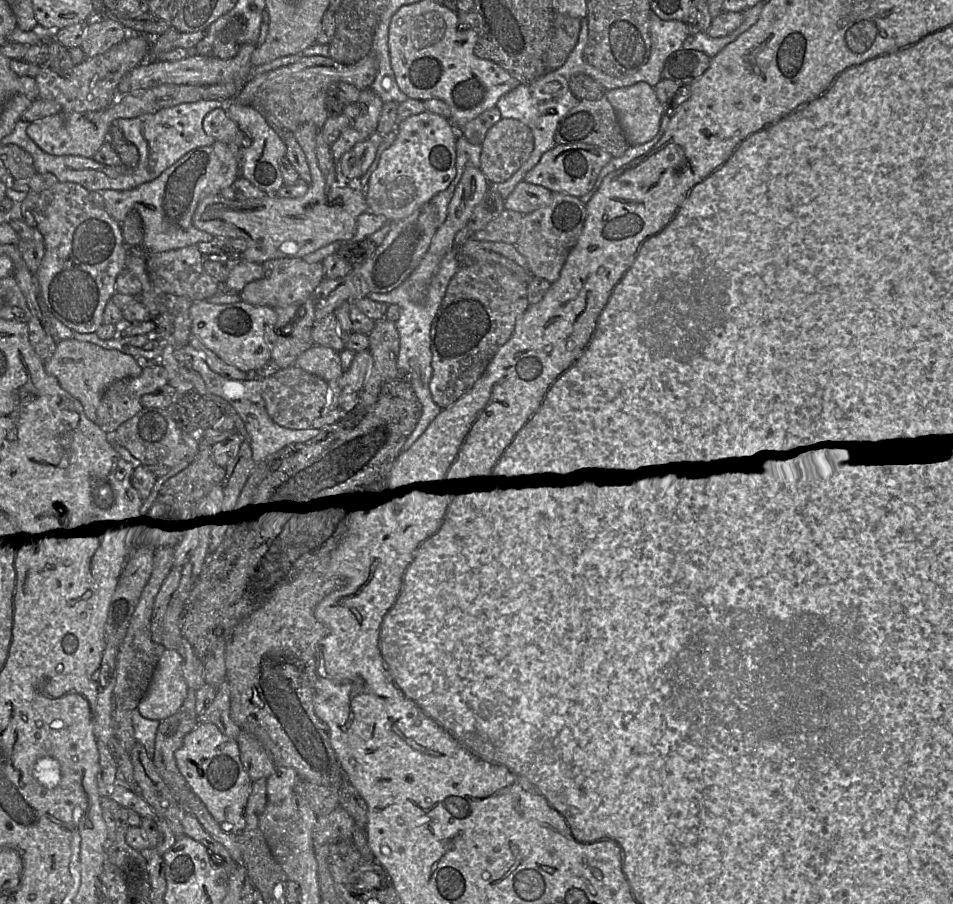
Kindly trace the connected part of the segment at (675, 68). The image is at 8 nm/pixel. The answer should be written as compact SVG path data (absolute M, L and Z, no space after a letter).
M680 49L667 58L662 78L690 85L708 69L710 61L701 51Z

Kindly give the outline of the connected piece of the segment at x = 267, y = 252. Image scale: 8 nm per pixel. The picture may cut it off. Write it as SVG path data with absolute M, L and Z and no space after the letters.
M305 123L293 132L293 136L306 156L311 175L308 190L302 197L283 198L278 195L266 195L262 198L230 200L220 193L209 194L199 201L192 217L193 226L212 234L214 237L244 239L247 243L247 249L243 261L261 264L272 259L302 258L334 241L350 241L356 232L357 218L368 210L366 197L364 191L352 182L349 182L348 185L327 184L319 169L316 157L316 137L319 131L317 126Z

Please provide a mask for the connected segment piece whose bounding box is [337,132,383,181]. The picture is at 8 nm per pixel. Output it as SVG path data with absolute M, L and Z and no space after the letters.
M378 133L358 142L338 161L340 173L349 181L357 181L372 164L383 136Z

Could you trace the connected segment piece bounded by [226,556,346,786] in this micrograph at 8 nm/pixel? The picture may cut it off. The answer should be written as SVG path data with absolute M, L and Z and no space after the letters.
M330 556L309 563L267 603L233 628L226 641L226 679L230 686L232 719L241 730L259 741L275 766L292 768L299 779L313 784L341 786L346 777L331 746L329 727L317 717L313 708L315 671L312 657L316 645L328 632L316 619L314 610L328 594L344 586L344 579L330 573L329 563Z

